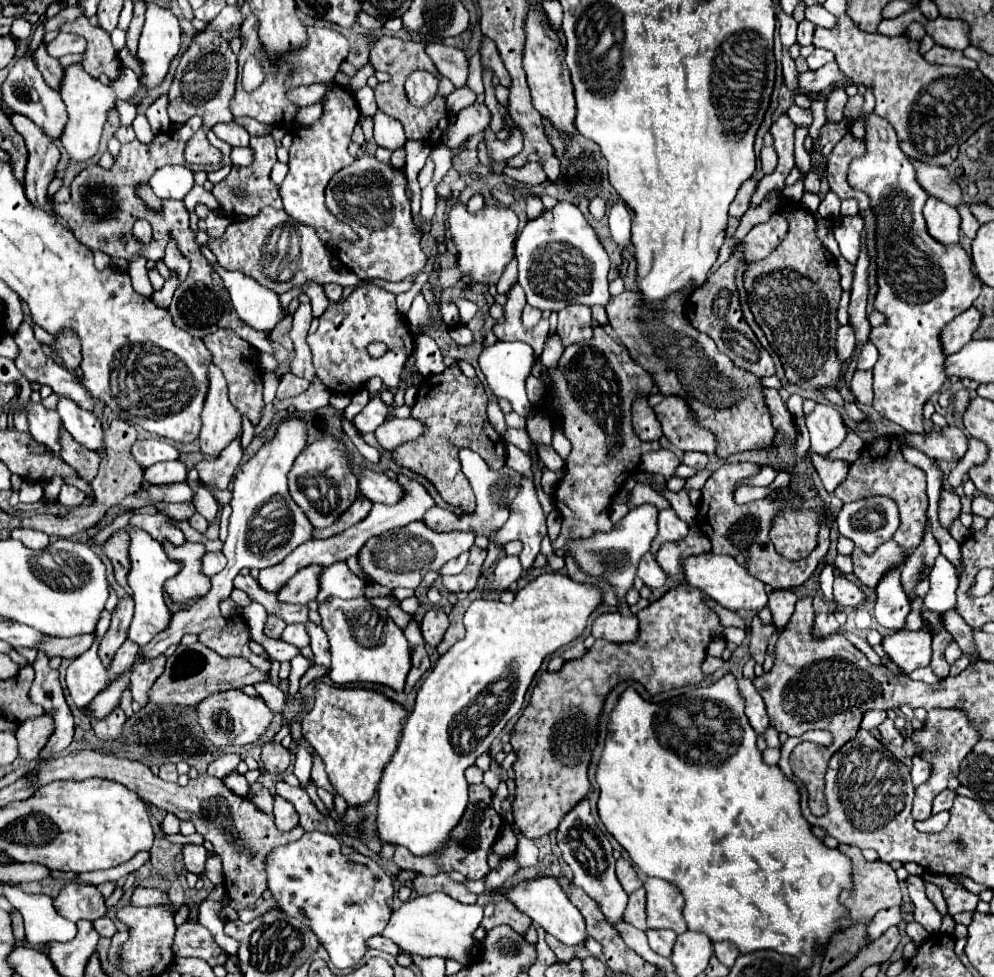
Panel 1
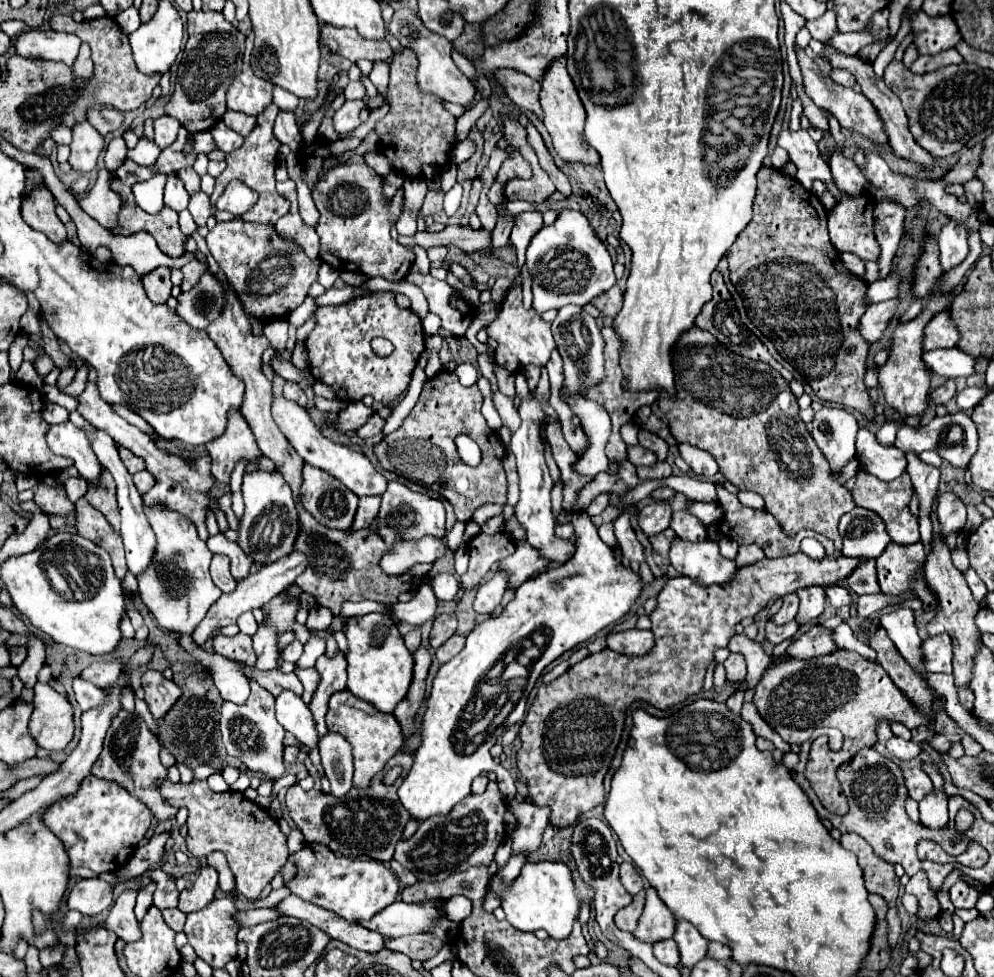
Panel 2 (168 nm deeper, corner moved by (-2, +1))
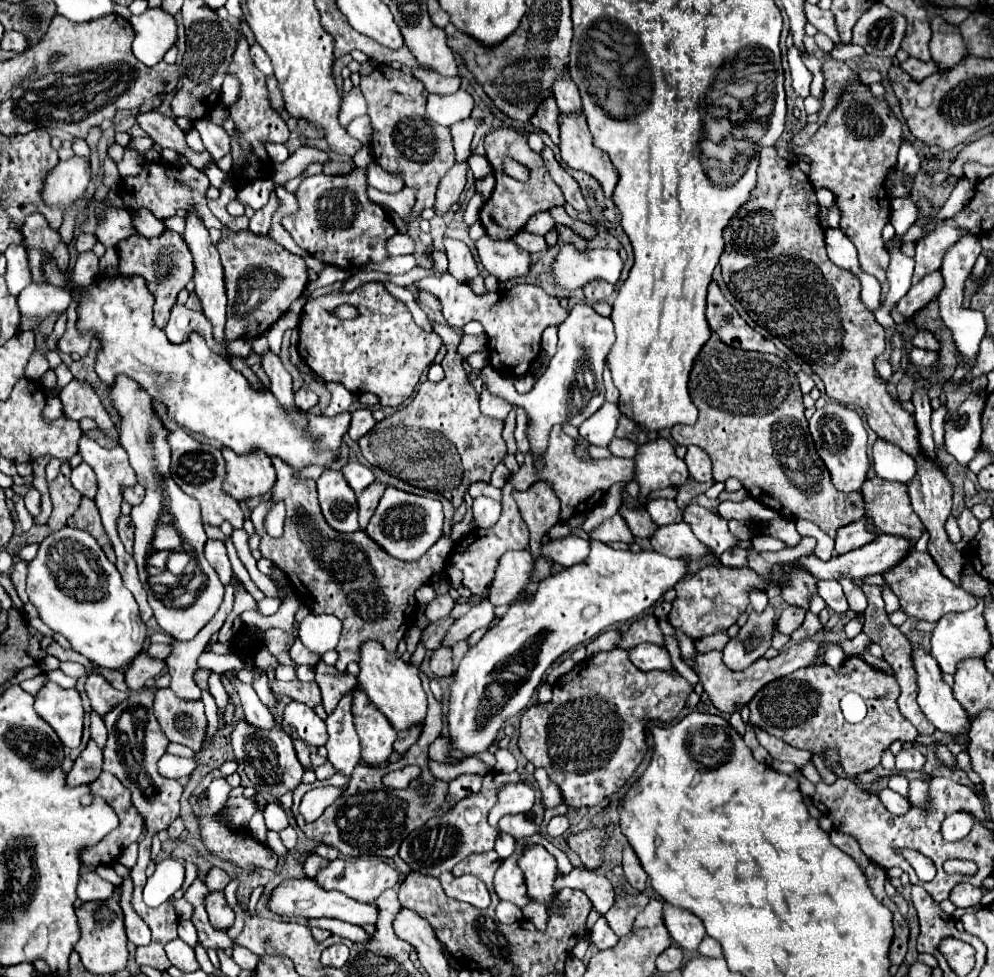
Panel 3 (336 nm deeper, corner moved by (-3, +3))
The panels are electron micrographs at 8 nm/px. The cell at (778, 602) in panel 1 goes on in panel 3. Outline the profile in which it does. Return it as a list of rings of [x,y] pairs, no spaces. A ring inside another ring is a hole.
[[[787,606],[777,620],[777,630],[783,634],[791,634],[795,628],[801,626],[803,618],[805,618],[805,610],[801,610],[797,606]]]

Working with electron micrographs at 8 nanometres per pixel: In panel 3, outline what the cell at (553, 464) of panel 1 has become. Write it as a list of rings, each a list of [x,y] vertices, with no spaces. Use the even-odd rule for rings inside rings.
[[[605,402],[589,420],[585,420],[579,426],[579,434],[587,442],[605,448],[615,436],[615,430],[617,430],[617,424],[619,424],[619,416],[621,416],[619,406]]]

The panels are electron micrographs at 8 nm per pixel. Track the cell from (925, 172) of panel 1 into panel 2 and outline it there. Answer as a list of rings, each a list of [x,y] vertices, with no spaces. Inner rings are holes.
[[[824,42],[824,54],[826,54],[826,60],[830,62],[832,68],[844,68],[844,70],[850,70],[850,72],[856,76],[856,80],[858,80],[858,84],[860,84],[860,88],[862,88],[862,94],[876,106],[876,112],[880,114],[880,120],[884,122],[884,130],[886,130],[886,134],[888,134],[890,146],[894,148],[896,156],[906,158],[906,160],[912,160],[912,162],[918,162],[918,164],[924,164],[924,166],[930,166],[930,164],[934,162],[934,158],[932,158],[922,146],[918,146],[918,144],[914,142],[914,138],[912,138],[912,134],[910,134],[910,130],[908,130],[908,118],[906,118],[906,112],[904,112],[904,108],[902,108],[900,98],[884,84],[882,78],[878,78],[878,76],[874,74],[872,64],[862,62],[858,56],[840,54],[840,50],[832,48],[830,42]]]

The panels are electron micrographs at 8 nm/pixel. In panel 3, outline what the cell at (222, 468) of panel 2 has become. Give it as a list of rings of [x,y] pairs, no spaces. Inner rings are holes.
[[[221,448],[225,458],[225,480],[223,490],[235,500],[245,500],[251,496],[263,496],[271,492],[275,484],[275,470],[271,458],[253,448],[253,452],[237,454],[231,448]]]

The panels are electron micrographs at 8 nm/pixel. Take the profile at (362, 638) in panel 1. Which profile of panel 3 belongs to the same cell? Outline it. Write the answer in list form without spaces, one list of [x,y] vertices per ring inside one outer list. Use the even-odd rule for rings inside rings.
[[[367,640],[361,644],[361,660],[359,660],[359,676],[357,684],[367,694],[367,698],[387,716],[387,720],[395,726],[395,730],[405,730],[413,726],[413,722],[425,720],[427,698],[421,688],[419,668],[403,662],[397,652],[389,652],[383,644],[375,640]]]

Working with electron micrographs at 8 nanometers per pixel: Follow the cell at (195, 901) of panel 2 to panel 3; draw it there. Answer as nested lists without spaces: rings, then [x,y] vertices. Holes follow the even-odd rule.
[[[209,892],[205,896],[205,910],[209,914],[211,924],[215,924],[217,928],[229,928],[229,926],[233,926],[235,912],[225,902],[223,892]]]

